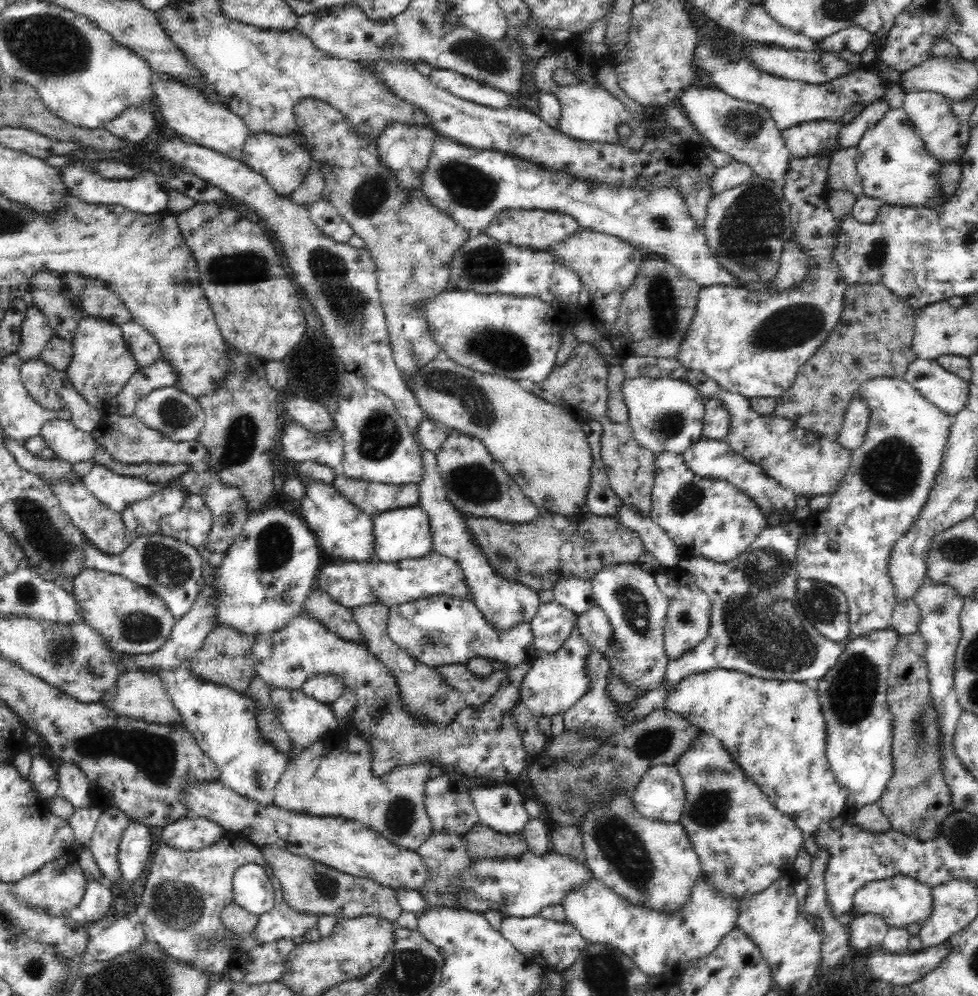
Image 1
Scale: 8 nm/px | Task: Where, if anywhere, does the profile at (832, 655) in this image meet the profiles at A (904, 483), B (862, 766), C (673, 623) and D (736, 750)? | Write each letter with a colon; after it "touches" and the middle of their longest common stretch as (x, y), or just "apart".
A: touches (796, 555)
B: touches (832, 666)
C: touches (710, 612)
D: touches (740, 672)

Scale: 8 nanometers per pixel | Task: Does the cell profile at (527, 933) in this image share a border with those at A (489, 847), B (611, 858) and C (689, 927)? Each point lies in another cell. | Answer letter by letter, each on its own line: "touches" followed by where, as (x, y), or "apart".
A: apart
B: apart
C: touches (578, 931)

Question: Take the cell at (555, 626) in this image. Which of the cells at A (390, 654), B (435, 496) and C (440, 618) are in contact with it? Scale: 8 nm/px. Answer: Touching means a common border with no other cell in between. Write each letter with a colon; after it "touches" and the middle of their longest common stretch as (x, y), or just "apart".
A: apart
B: touches (535, 612)
C: touches (533, 637)

